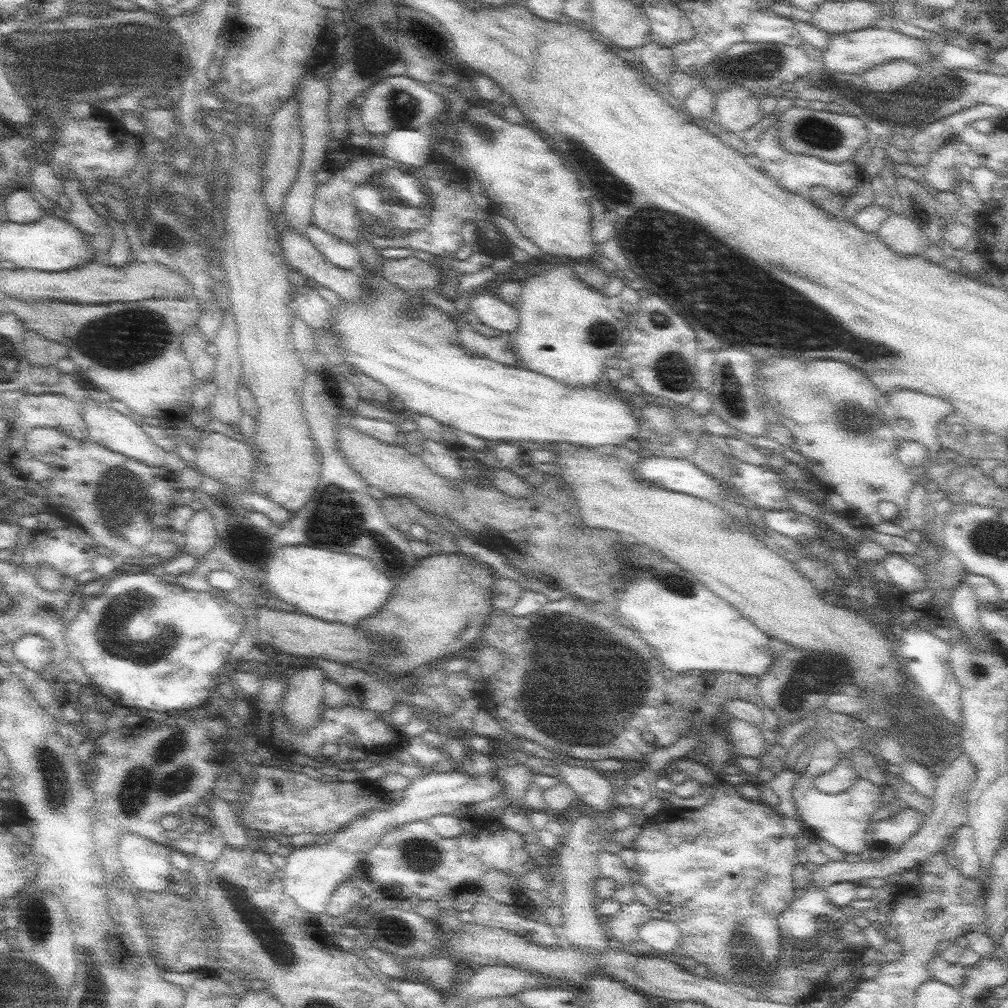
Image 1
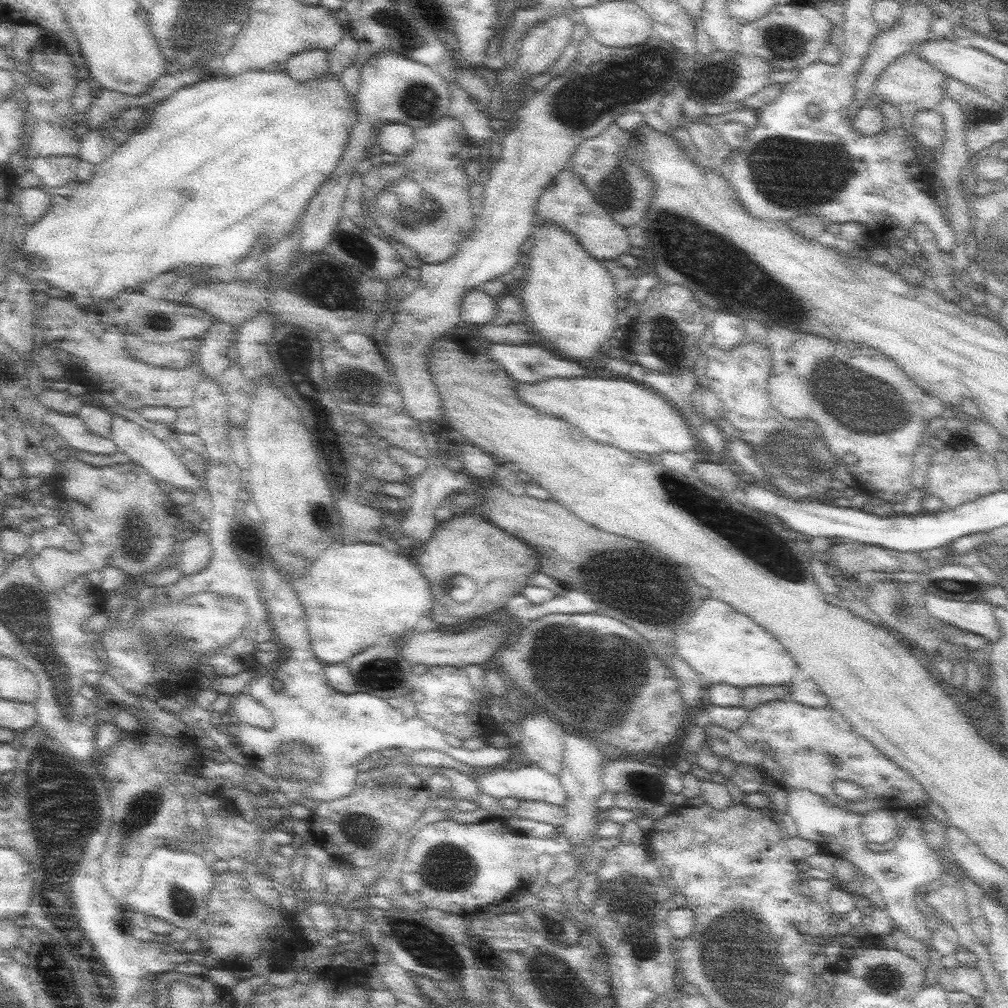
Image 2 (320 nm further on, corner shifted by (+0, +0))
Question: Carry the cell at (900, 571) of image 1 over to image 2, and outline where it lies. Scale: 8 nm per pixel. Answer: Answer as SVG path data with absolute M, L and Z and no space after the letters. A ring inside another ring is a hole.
M924 588L926 610L940 621L958 628L985 636L992 643L1001 637L998 618L994 615L994 606L979 601L949 600L928 593Z

